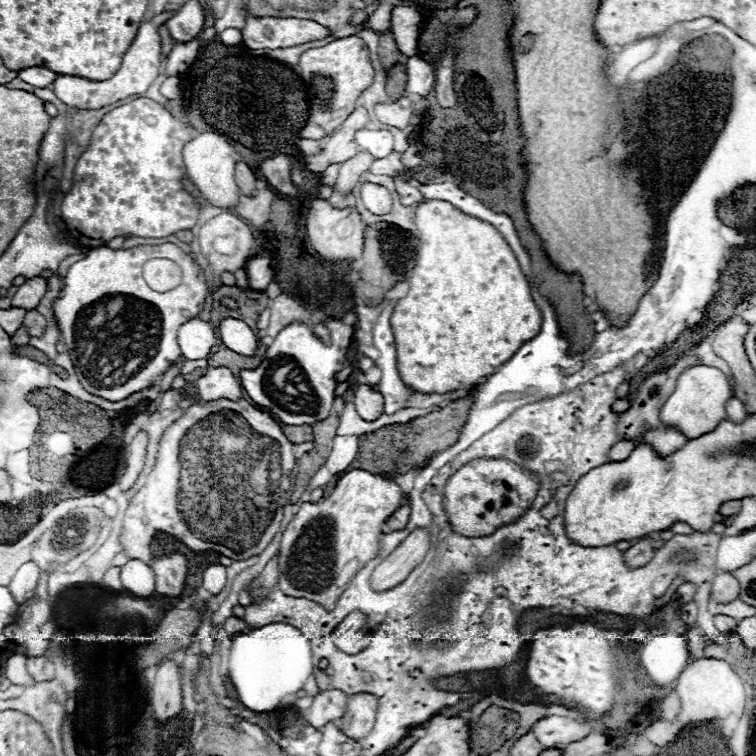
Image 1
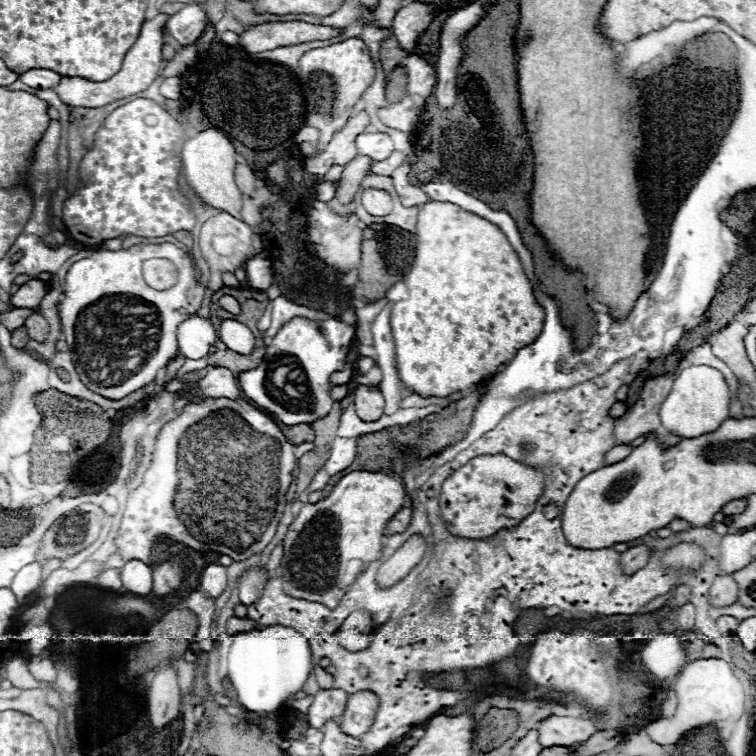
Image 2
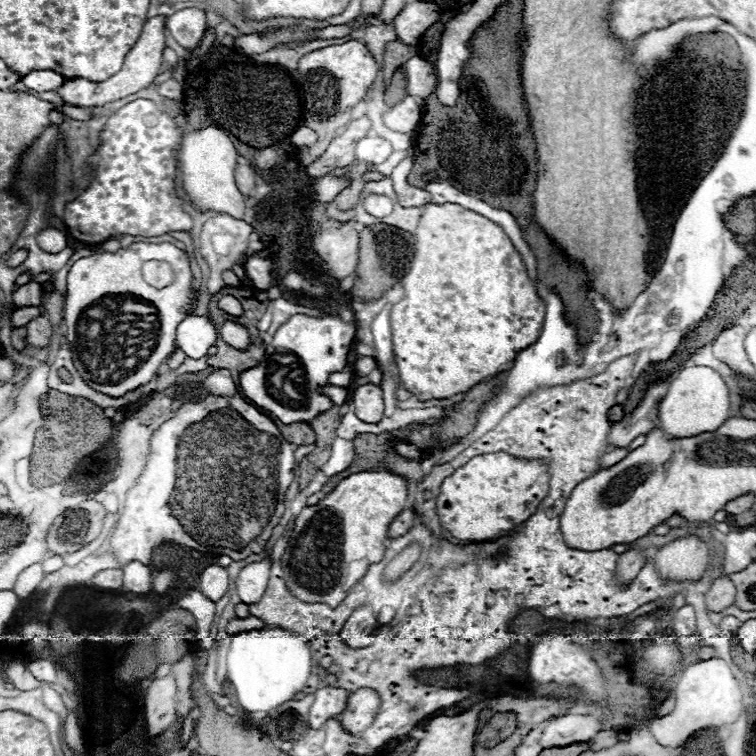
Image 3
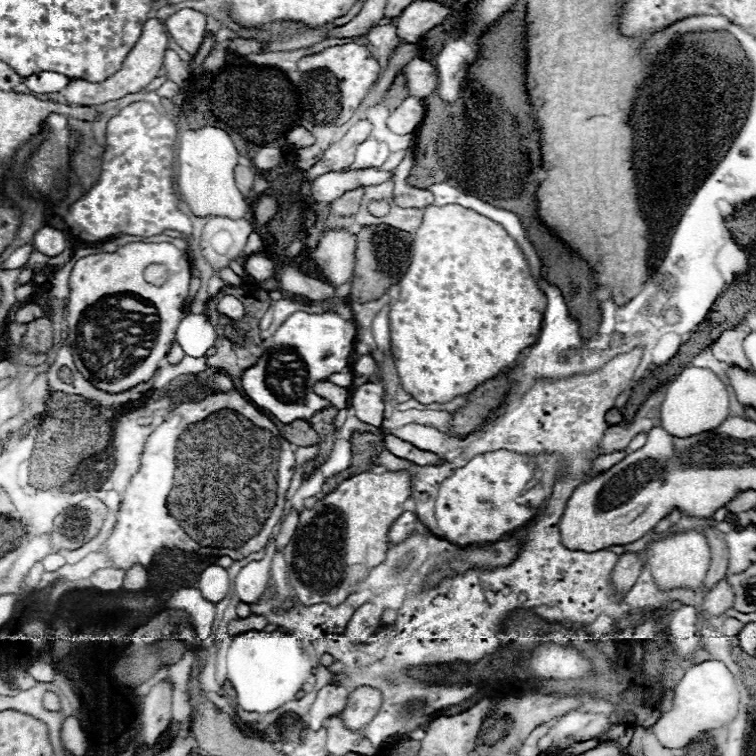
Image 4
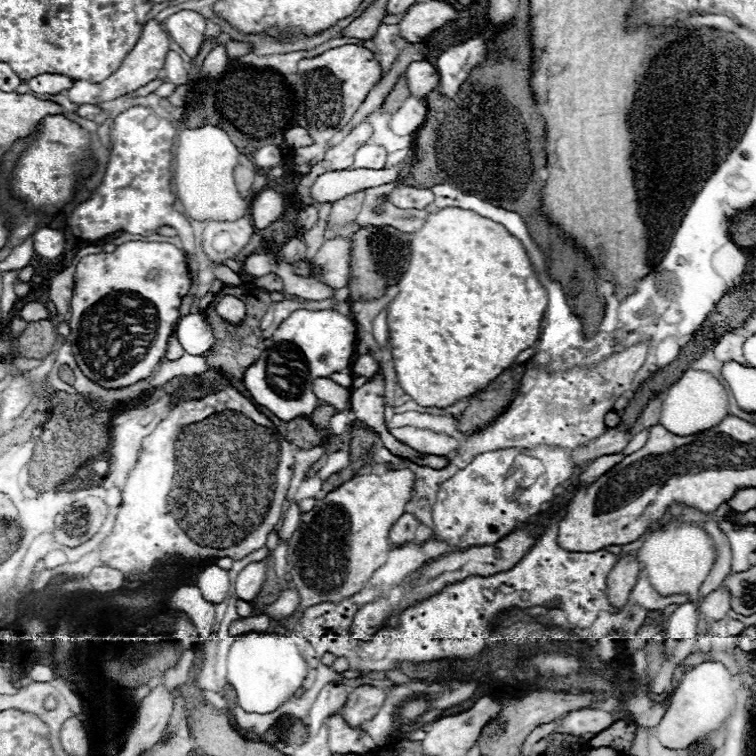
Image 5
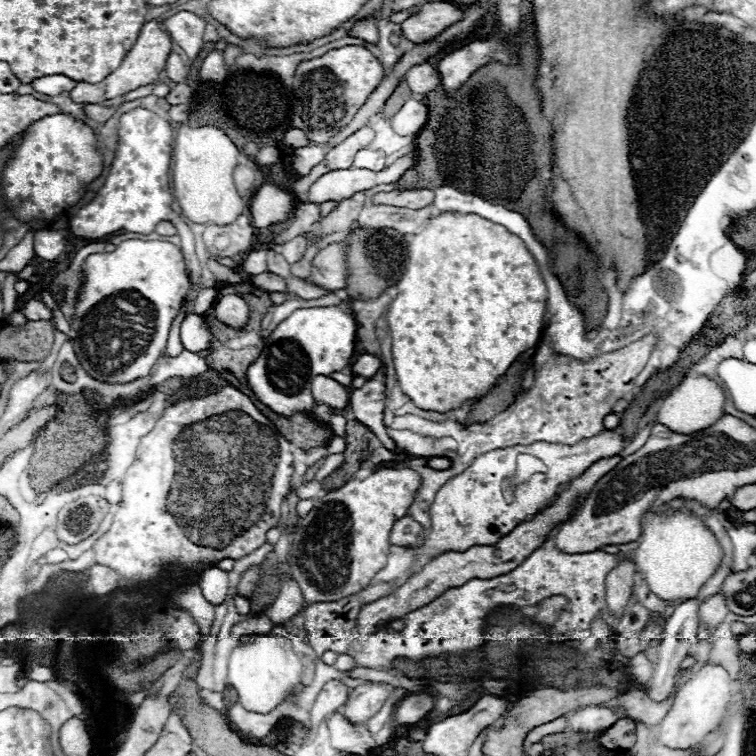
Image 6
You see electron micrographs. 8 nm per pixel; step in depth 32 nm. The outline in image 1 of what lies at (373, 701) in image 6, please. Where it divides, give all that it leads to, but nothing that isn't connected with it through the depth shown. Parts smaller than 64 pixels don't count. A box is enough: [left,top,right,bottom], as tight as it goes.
[338,694,378,742]

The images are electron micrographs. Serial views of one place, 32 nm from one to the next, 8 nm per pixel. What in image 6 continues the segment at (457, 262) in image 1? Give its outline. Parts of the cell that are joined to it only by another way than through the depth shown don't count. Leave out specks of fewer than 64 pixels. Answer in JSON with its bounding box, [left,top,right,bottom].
[383,212,548,412]

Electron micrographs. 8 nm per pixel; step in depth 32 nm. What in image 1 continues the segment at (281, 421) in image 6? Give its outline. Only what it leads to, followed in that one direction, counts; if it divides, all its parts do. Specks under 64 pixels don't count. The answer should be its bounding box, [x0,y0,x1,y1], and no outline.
[282,426,312,444]

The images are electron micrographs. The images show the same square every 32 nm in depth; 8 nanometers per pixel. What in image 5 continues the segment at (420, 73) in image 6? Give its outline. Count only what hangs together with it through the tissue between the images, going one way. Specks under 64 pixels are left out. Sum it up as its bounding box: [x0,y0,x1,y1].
[404,62,438,98]

